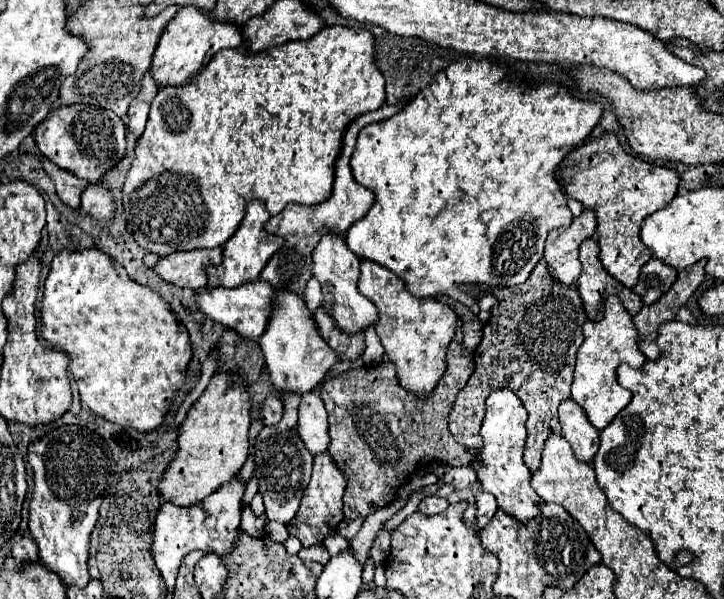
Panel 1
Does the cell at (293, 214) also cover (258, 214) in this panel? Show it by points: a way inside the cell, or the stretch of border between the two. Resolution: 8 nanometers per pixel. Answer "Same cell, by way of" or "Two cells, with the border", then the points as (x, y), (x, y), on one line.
Two cells, with the border (260, 279), (261, 272), (265, 269), (267, 262), (273, 257), (273, 254), (286, 246), (284, 239), (265, 230), (264, 225), (271, 217)

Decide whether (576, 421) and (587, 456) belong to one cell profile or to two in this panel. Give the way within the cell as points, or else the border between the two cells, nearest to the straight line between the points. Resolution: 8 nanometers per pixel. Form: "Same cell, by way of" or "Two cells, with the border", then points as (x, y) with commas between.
Same cell, by way of (582, 439)

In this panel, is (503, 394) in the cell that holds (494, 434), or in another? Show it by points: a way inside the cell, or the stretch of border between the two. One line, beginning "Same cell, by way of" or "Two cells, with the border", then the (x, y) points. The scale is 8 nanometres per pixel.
Same cell, by way of (505, 414)

